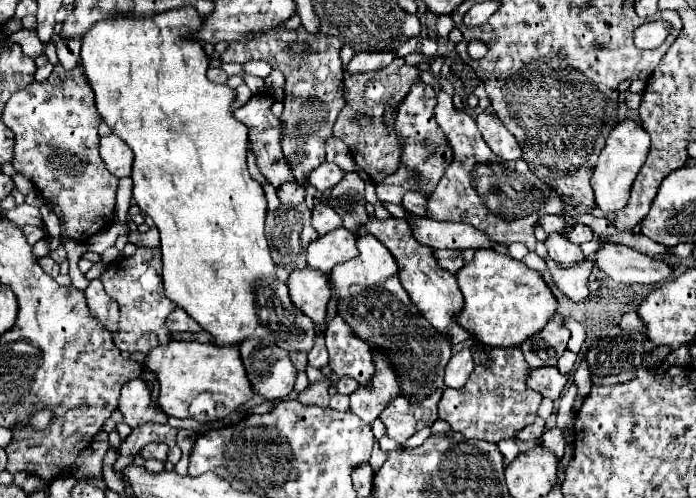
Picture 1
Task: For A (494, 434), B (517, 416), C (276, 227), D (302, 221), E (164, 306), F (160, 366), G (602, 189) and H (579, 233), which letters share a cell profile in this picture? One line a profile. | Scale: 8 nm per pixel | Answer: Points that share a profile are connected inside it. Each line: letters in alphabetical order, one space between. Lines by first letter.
A B
C D
E
F
G
H

